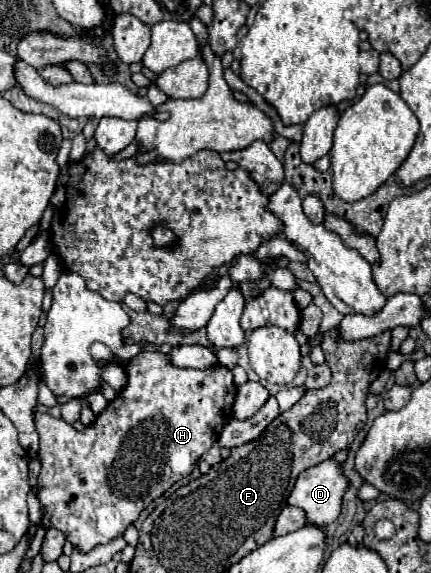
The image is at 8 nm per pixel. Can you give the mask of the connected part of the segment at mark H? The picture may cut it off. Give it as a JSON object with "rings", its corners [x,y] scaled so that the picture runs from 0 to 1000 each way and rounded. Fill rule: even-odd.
{"rings":[[[325,616],[297,634],[297,668],[274,693],[227,724],[227,731],[176,752],[148,731],[84,721],[84,749],[97,766],[93,878],[102,881],[102,920],[148,923],[158,944],[186,962],[209,962],[232,948],[255,948],[311,913],[329,888],[385,860],[408,839],[445,825],[459,801],[497,777],[510,749],[538,731],[548,672],[538,647],[520,637],[483,644],[413,644],[381,616]]]}

